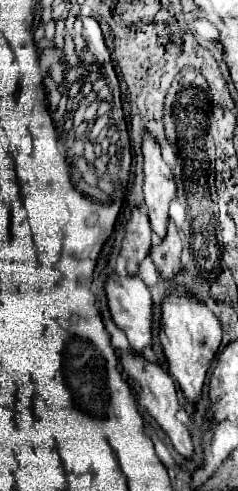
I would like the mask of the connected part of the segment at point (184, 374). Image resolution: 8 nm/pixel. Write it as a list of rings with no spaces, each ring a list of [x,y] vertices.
[[[176,289],[170,295],[166,295],[164,305],[162,305],[160,343],[164,347],[168,371],[178,381],[184,397],[190,403],[198,403],[202,397],[206,371],[208,371],[214,355],[218,353],[220,339],[222,339],[220,321],[212,315],[212,311],[206,305],[202,305],[186,289]]]

